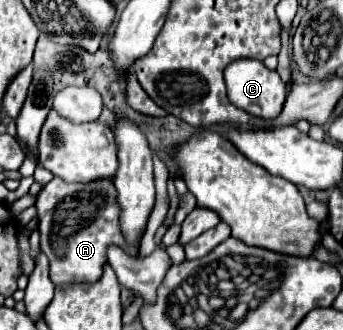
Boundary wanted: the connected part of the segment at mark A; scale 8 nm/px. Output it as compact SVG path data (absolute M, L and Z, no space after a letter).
M52 178L42 186L34 206L40 220L42 252L46 252L50 260L50 278L54 284L96 282L102 276L108 244L120 244L128 254L134 252L122 238L118 226L120 208L116 202L116 188L110 180L68 184L62 178Z

